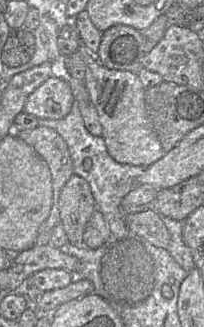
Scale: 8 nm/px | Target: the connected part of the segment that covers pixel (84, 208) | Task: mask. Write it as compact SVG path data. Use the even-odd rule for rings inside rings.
M73 174L63 187L59 198L60 223L69 244L83 244L85 227L96 210L89 183Z

